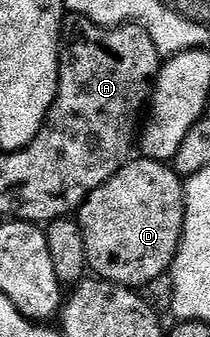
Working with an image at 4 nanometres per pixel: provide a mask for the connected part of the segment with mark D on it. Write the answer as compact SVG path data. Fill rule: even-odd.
M143 156L137 159L137 162L125 161L119 172L110 176L106 184L93 188L78 208L80 232L84 237L84 251L88 261L87 269L91 273L93 270L97 279L129 288L141 288L147 282L152 282L163 274L165 277L171 271L176 249L180 246L182 229L184 182L180 175L171 165Z

